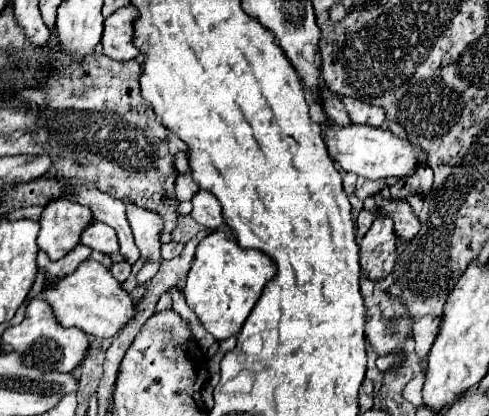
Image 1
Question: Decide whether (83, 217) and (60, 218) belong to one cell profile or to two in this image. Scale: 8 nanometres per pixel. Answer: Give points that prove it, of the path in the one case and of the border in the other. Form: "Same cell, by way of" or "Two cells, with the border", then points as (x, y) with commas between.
Same cell, by way of (72, 222)

